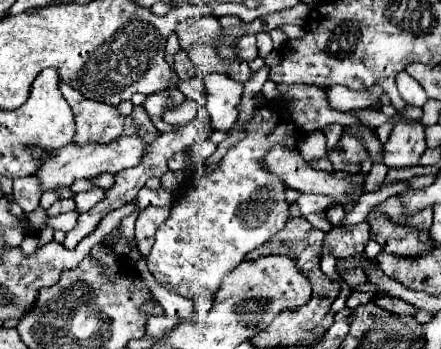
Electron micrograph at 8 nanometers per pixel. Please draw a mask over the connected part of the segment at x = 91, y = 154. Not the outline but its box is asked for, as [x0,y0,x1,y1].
[36,133,148,189]

